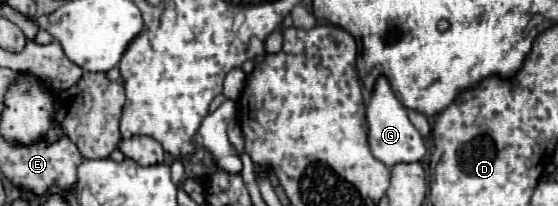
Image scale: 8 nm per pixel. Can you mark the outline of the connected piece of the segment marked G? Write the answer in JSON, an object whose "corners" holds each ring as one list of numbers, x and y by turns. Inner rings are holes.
{"corners":[[380,76,376,80,376,86,370,94,370,102,366,106,366,122,368,122,370,150,372,150,374,158,378,158,382,164,386,164,388,168,394,168,396,164,402,164,402,162,422,162,422,158,426,154,424,140,422,140,420,132,408,120,406,108,398,102,398,98,394,96,394,92,384,76]]}

